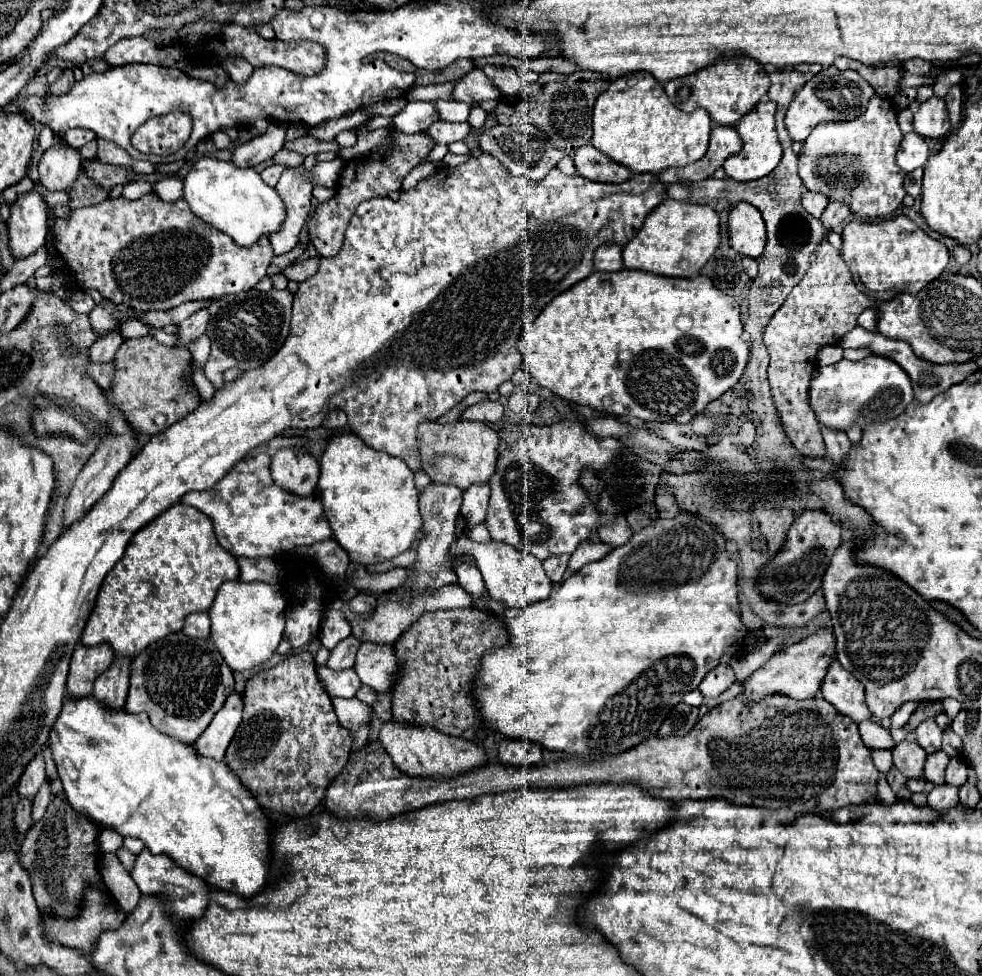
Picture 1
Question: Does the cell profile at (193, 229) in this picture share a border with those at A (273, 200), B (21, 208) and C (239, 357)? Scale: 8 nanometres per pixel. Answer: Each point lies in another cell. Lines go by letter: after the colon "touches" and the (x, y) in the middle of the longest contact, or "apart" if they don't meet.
A: touches (218, 229)
B: touches (50, 227)
C: touches (234, 293)

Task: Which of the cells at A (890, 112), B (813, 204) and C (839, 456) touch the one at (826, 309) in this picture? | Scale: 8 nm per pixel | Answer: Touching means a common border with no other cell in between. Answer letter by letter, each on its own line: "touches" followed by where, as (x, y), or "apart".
A: touches (844, 204)
B: touches (824, 209)
C: touches (823, 441)

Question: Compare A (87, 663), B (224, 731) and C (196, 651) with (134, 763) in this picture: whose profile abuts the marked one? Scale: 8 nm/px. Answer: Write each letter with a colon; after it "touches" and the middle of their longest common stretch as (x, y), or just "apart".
A: touches (78, 698)
B: touches (205, 756)
C: touches (156, 727)

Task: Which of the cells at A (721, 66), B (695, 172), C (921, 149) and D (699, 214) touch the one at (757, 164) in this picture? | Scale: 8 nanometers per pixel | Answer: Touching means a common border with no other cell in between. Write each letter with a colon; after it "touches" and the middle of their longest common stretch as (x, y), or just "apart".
A: touches (749, 110)
B: touches (740, 149)
C: apart
D: apart

